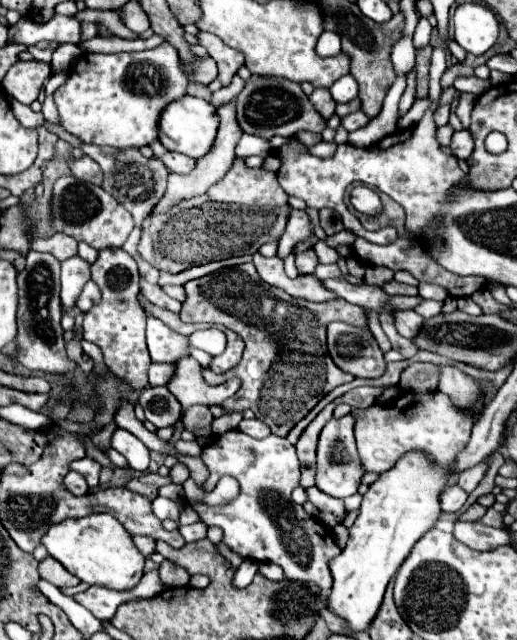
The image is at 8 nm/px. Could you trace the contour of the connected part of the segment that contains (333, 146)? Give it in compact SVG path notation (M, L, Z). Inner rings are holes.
M322 141L322 143L318 143L318 145L314 145L314 147L308 147L308 151L312 153L312 155L318 155L318 157L332 157L334 153L336 153L336 149L338 149L338 143L334 143L334 141Z

